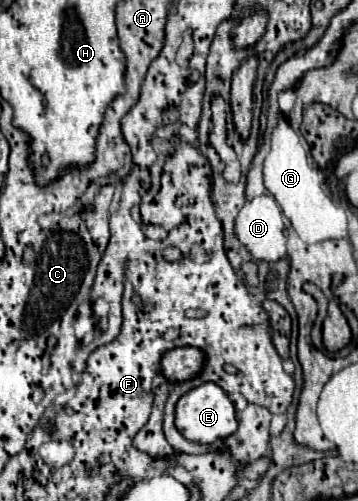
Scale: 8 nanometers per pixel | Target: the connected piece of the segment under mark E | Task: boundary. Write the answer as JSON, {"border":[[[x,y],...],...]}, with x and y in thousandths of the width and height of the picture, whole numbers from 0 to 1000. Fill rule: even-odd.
{"border":[[[592,762],[559,766],[559,770],[536,774],[531,782],[520,782],[497,798],[497,806],[492,806],[492,854],[503,858],[503,866],[520,878],[536,878],[536,882],[592,886],[603,878],[626,878],[631,870],[659,862],[654,806],[615,770],[603,770]]]}

